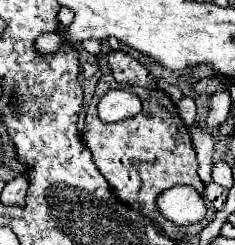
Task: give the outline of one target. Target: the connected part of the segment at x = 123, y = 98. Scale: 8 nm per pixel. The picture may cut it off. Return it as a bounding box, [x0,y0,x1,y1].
[98,89,142,123]

